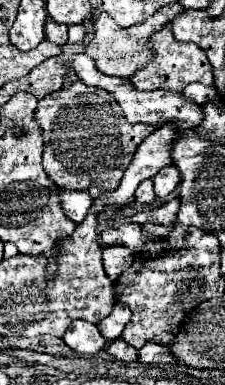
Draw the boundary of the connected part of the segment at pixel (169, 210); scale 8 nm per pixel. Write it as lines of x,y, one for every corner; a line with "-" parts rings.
172,198
170,202
162,204
160,208
142,210
142,212
134,214
130,218
130,222
136,222
136,224
146,224
146,222
154,222
154,224
176,224
178,210
180,210
180,198

